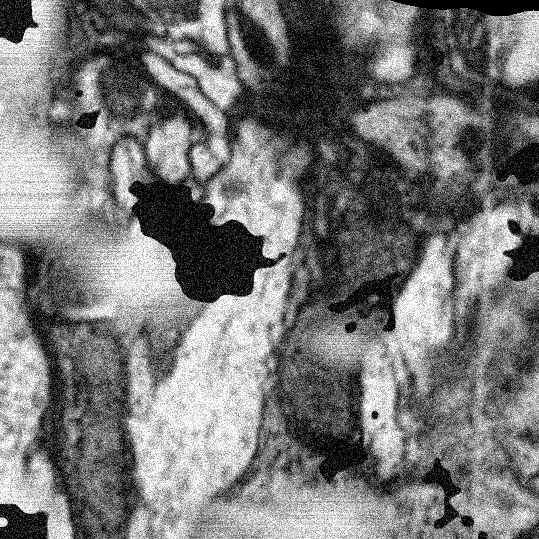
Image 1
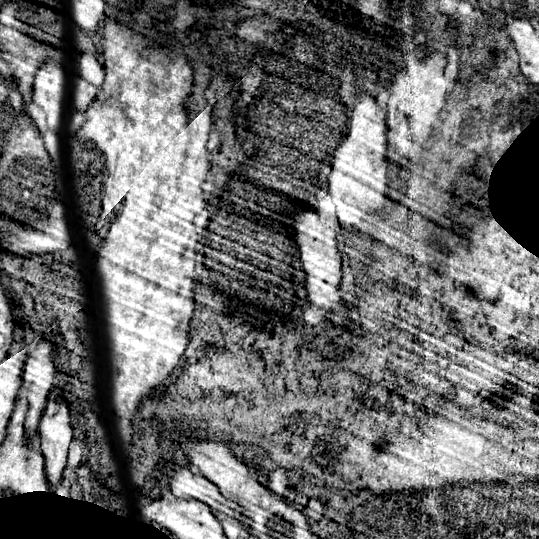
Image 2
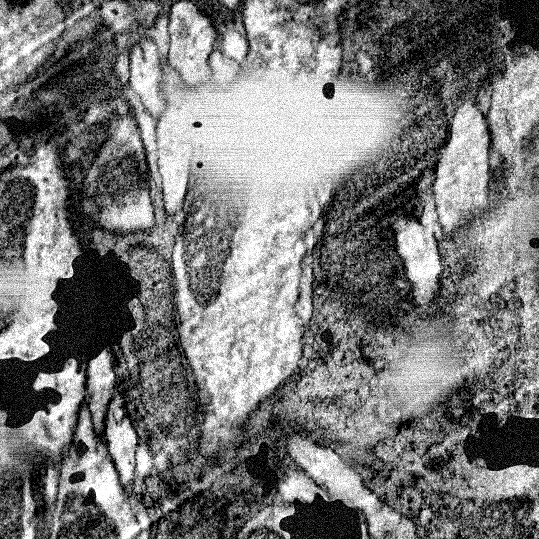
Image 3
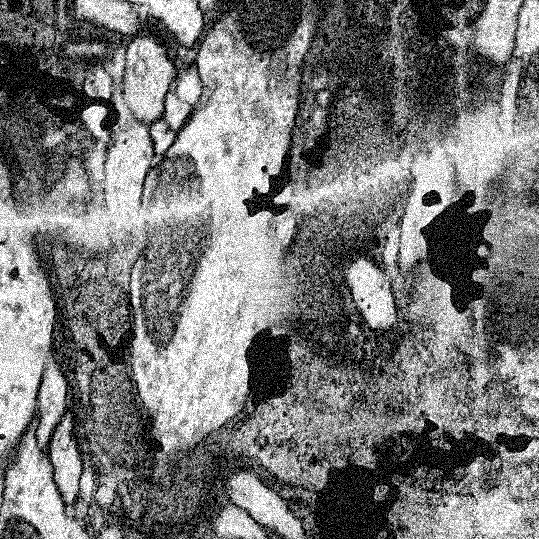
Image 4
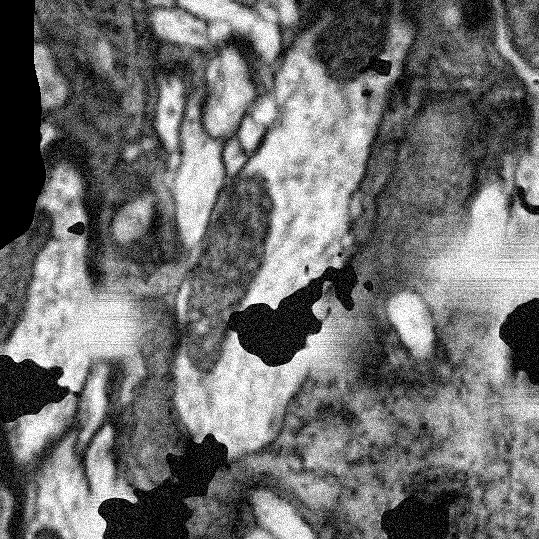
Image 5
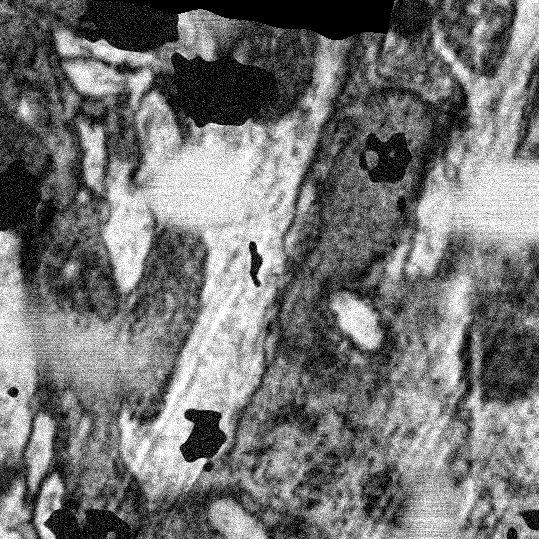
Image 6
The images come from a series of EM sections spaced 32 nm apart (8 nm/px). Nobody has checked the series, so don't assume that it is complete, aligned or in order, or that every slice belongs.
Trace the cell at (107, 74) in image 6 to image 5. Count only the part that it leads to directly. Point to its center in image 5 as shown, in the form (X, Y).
(177, 27)

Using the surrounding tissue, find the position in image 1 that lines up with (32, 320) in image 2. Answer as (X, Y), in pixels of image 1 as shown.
(69, 384)

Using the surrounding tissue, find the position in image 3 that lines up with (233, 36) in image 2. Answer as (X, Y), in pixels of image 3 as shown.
(375, 15)

